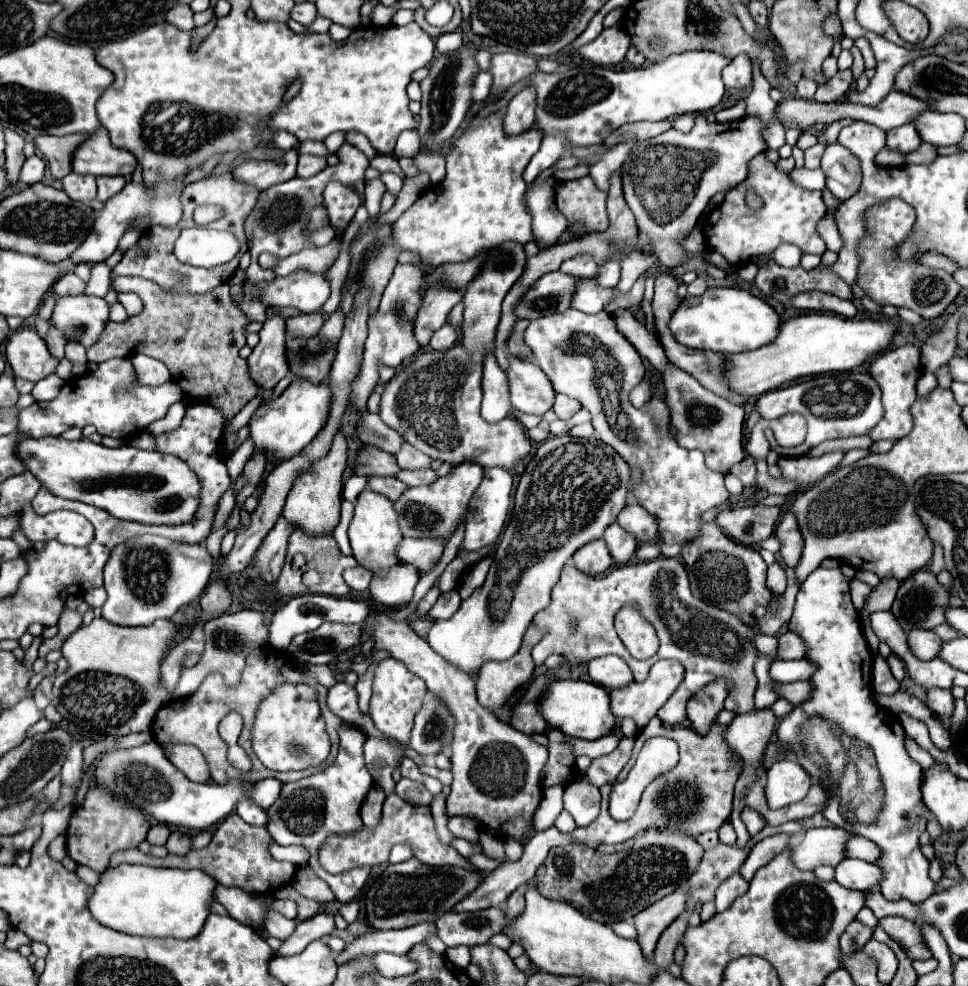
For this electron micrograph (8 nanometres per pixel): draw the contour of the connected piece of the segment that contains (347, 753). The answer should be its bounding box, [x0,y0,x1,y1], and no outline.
[266,728,372,902]

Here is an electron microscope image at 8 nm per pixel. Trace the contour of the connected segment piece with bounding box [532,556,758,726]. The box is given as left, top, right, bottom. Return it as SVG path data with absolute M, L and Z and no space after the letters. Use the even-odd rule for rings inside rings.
M660 556L650 562L626 564L602 576L582 574L572 564L568 564L552 590L550 606L534 616L534 624L548 630L548 634L532 650L532 658L538 666L544 664L550 654L566 656L570 664L588 664L598 656L616 654L628 662L634 680L644 682L654 662L662 658L680 660L686 668L686 678L680 688L668 698L668 702L658 710L658 718L664 724L686 724L686 704L690 696L718 678L724 678L730 688L726 710L744 714L754 708L754 664L758 660L758 650L752 644L752 628L738 616L730 616L730 612L722 612L720 608L696 600L690 592L690 580L686 576L684 564L676 558ZM630 602L636 602L642 610L642 616L656 628L660 650L656 652L656 656L652 656L654 660L632 658L622 640L616 636L614 616L624 604ZM572 622L576 622L578 626L572 628Z

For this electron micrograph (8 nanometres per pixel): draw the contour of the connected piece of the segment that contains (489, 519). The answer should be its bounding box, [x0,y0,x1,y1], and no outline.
[462,468,512,550]

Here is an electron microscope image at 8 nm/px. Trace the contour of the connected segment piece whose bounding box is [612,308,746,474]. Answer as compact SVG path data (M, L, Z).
M616 310L614 314L616 326L618 330L634 344L634 348L642 354L642 358L646 358L662 376L662 384L664 384L664 400L670 408L670 416L672 416L672 424L674 428L678 428L678 444L682 448L698 448L704 452L706 456L706 464L716 470L726 474L730 470L730 466L738 464L740 460L744 460L744 446L742 446L742 424L744 424L744 408L736 406L732 402L728 402L726 398L716 396L714 392L706 390L698 380L694 380L690 374L682 372L680 368L676 368L674 364L668 362L662 344L656 340L654 334L650 334L646 330L646 326L642 326L640 322L634 320L634 316L628 310Z

